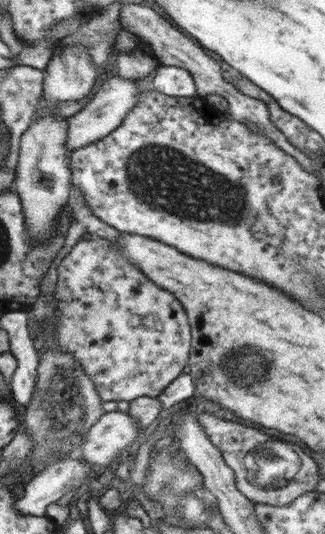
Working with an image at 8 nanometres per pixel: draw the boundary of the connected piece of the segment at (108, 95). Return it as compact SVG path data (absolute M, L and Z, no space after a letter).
M112 74L101 83L100 89L91 95L91 100L78 113L68 117L69 137L66 145L75 149L88 145L106 137L112 130L115 130L128 115L128 112L139 102L138 80L124 79Z

